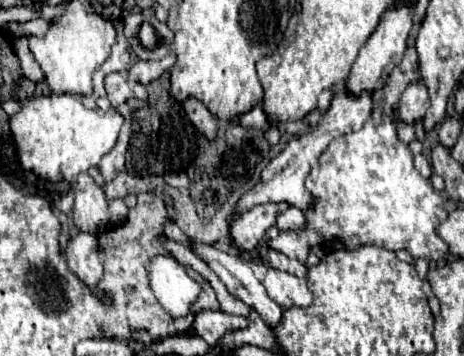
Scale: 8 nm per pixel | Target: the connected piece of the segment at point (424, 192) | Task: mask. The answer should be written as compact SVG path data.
M408 48L400 66L396 66L386 82L386 86L378 92L372 94L374 100L374 110L370 120L366 122L366 128L352 132L348 136L334 138L330 146L322 152L318 166L312 168L312 172L306 178L306 188L312 192L314 202L306 210L308 224L304 230L292 230L292 232L280 232L278 238L270 240L270 246L290 258L298 258L300 262L306 262L306 256L312 246L320 246L330 238L340 238L344 240L344 246L350 250L358 244L374 244L382 246L386 250L408 250L414 258L424 258L424 256L438 256L436 260L442 260L448 252L448 246L442 242L442 238L436 234L436 226L448 216L444 210L444 200L442 196L432 188L430 180L424 178L412 162L412 152L408 150L406 144L398 140L396 134L396 104L400 100L400 94L410 82L418 82L420 72L418 72L418 54L416 48Z

